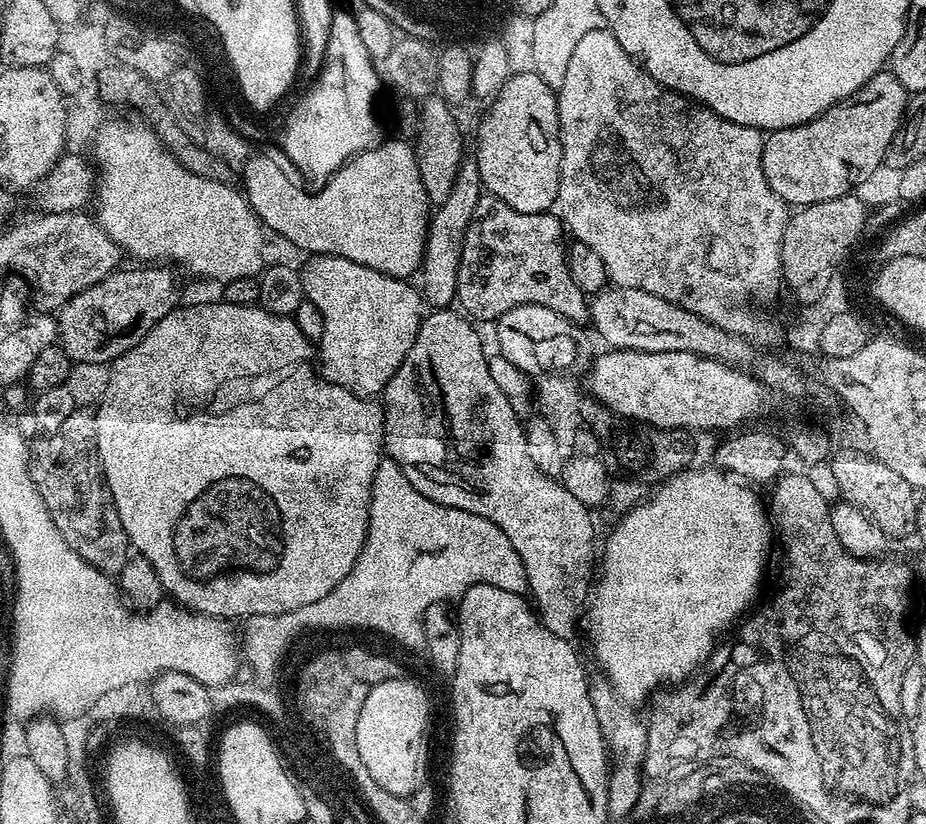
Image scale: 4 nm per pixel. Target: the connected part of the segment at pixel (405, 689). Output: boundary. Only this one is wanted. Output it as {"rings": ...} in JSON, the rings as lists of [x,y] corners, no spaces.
{"rings":[[[388,680],[374,685],[366,694],[366,702],[362,702],[362,714],[358,714],[356,727],[358,751],[374,782],[378,782],[382,790],[405,798],[411,797],[425,783],[424,771],[428,768],[428,744],[424,741],[428,736],[428,696],[419,686],[415,680]]]}

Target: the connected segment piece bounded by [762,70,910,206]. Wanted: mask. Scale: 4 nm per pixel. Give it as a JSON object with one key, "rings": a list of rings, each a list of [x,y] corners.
{"rings":[[[881,70],[854,94],[830,106],[821,116],[798,126],[779,128],[767,133],[762,150],[762,174],[770,182],[770,190],[778,194],[789,206],[803,206],[814,202],[827,202],[830,198],[842,198],[856,190],[860,183],[885,163],[890,142],[896,137],[904,112],[908,109],[910,93],[898,82],[891,70]]]}

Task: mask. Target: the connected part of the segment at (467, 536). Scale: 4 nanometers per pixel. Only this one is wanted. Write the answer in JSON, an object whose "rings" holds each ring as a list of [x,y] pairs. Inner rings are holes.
{"rings":[[[391,458],[381,459],[374,474],[376,484],[376,508],[374,510],[374,534],[368,536],[370,550],[366,550],[362,566],[358,566],[356,579],[342,585],[334,598],[313,608],[303,608],[304,618],[322,618],[324,624],[384,624],[388,632],[400,632],[400,640],[408,640],[410,632],[416,632],[416,616],[424,613],[431,600],[440,600],[444,594],[450,601],[459,601],[466,590],[475,584],[498,586],[510,590],[510,594],[524,596],[528,592],[526,566],[518,558],[518,550],[510,546],[510,538],[494,522],[466,510],[442,506],[428,500],[406,478],[404,471]]]}

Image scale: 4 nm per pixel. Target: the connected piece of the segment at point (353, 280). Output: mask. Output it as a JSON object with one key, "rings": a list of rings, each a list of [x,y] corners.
{"rings":[[[311,253],[305,257],[298,271],[305,299],[310,306],[312,304],[316,308],[322,322],[316,356],[318,370],[324,380],[350,390],[355,396],[374,398],[381,395],[389,378],[405,360],[420,329],[424,303],[417,287],[410,286],[410,282],[401,277],[382,274],[372,267],[364,267],[341,256],[324,253]]]}

